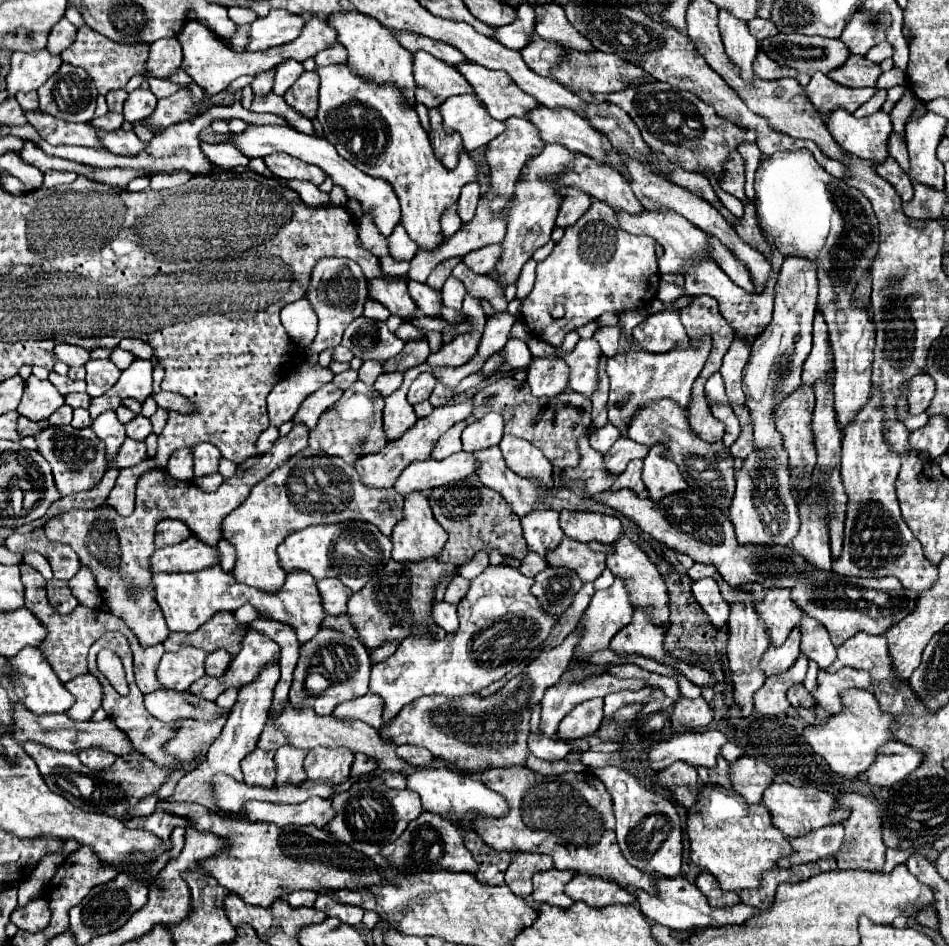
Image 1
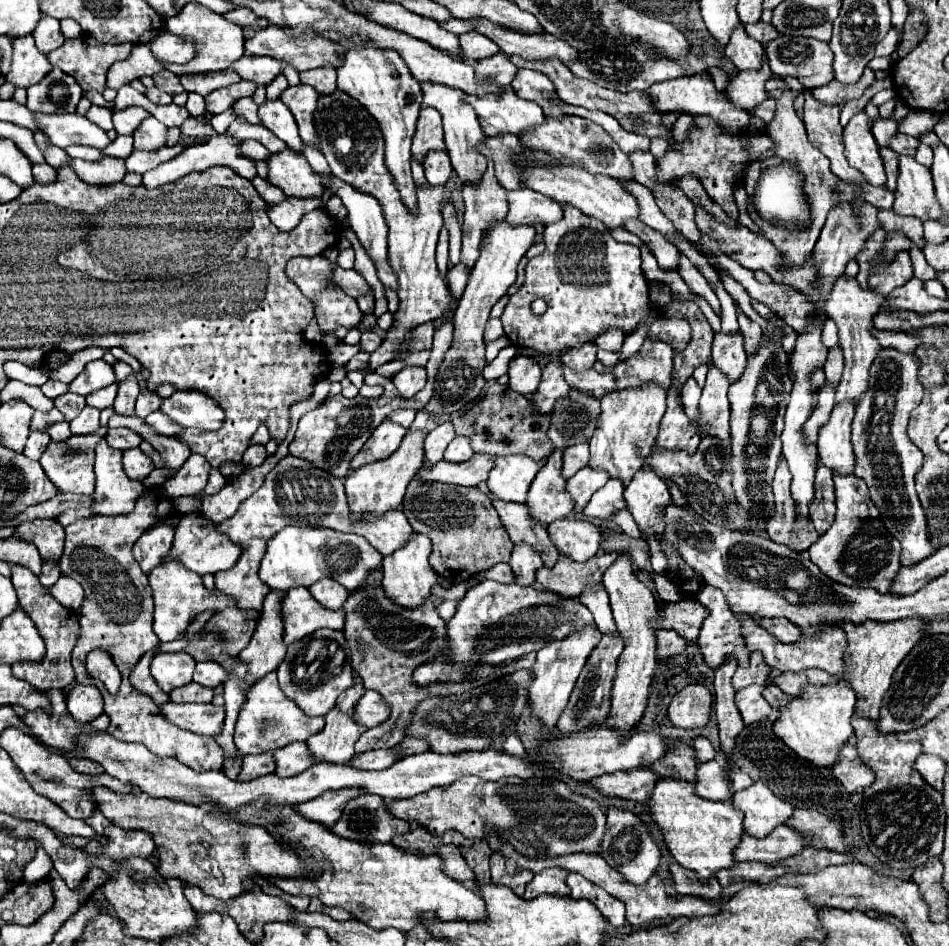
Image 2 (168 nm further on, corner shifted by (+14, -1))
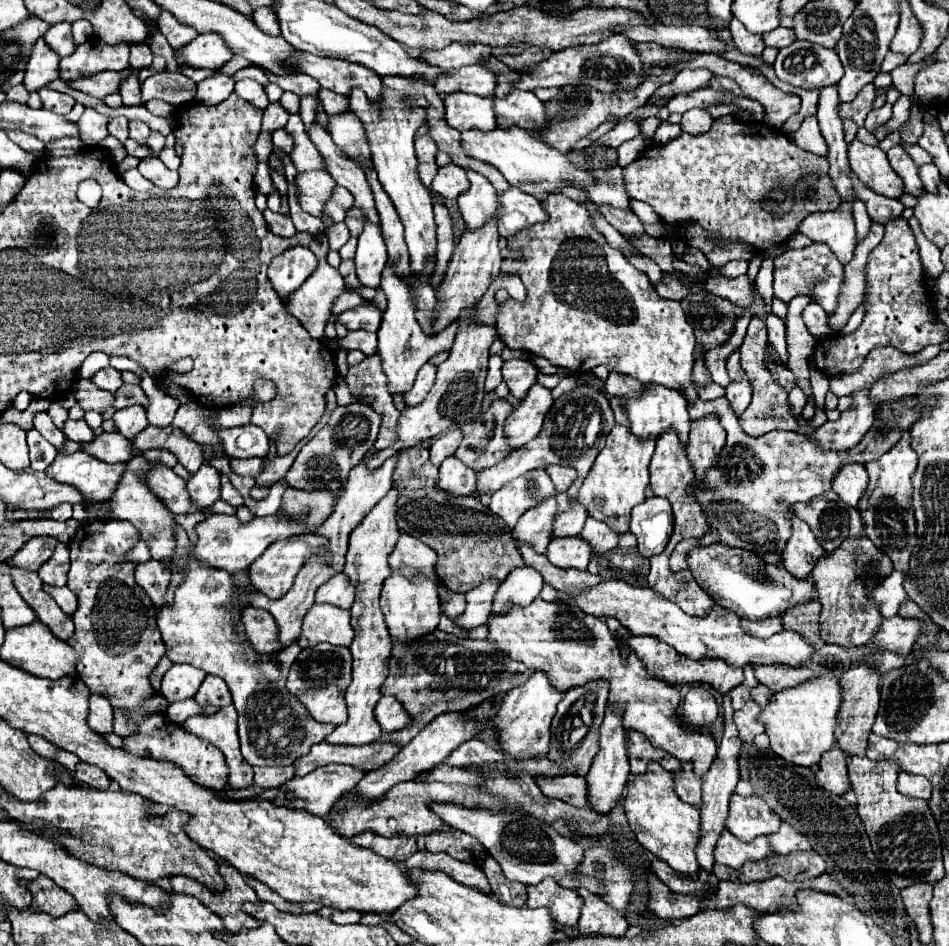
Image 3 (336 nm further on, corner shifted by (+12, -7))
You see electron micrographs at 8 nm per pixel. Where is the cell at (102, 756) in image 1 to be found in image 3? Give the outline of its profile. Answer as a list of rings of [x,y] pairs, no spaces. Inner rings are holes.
[[[80,762],[74,770],[74,778],[86,786],[92,786],[92,788],[98,788],[98,790],[106,790],[108,784],[110,784],[110,778],[96,766],[90,766],[86,762]]]

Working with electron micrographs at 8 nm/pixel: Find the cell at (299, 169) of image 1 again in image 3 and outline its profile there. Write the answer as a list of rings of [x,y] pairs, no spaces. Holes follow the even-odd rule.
[[[310,170],[308,174],[298,174],[294,186],[298,190],[300,208],[312,216],[320,216],[326,200],[332,194],[334,180],[326,170]]]

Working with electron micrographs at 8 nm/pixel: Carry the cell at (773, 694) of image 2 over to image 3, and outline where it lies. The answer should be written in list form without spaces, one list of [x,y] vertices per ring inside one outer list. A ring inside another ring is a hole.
[[[758,684],[756,688],[752,688],[750,696],[752,696],[752,700],[756,700],[756,702],[758,702],[758,704],[764,708],[764,706],[768,706],[768,702],[772,700],[774,692],[772,692],[772,690],[768,690],[764,684]]]

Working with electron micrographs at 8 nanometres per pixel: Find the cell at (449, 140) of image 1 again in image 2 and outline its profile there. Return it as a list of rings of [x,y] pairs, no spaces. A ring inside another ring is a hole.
[[[430,152],[430,156],[426,156],[424,160],[424,172],[426,172],[426,180],[432,186],[444,186],[450,176],[452,176],[452,164],[446,152]]]

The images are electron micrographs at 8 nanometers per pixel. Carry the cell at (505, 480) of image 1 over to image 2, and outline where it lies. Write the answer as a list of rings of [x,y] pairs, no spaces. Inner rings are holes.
[[[494,500],[494,508],[498,510],[498,516],[514,544],[532,546],[548,568],[552,568],[560,560],[560,552],[550,542],[546,528],[530,520],[526,504],[506,504],[502,500]]]

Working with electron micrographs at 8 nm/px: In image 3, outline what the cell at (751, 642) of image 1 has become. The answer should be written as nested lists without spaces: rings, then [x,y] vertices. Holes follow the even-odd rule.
[[[724,694],[724,736],[722,736],[722,742],[720,742],[720,748],[718,748],[718,756],[716,756],[716,762],[710,766],[708,774],[702,778],[704,780],[704,794],[702,794],[702,840],[696,848],[696,856],[700,860],[700,866],[704,870],[712,870],[712,864],[714,864],[714,846],[720,838],[720,832],[724,830],[724,822],[728,818],[728,804],[730,804],[730,796],[734,794],[734,788],[738,784],[738,778],[740,778],[740,770],[738,770],[738,756],[740,756],[740,738],[738,738],[738,730],[736,730],[736,724],[732,720],[732,706],[730,706],[730,696]]]

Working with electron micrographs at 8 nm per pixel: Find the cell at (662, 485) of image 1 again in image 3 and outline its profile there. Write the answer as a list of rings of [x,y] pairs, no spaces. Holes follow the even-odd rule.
[[[650,496],[632,508],[630,532],[638,538],[640,556],[660,554],[672,536],[672,508],[666,498]]]

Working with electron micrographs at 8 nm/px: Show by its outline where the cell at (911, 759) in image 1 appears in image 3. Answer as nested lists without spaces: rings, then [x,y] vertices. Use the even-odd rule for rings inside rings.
[[[838,746],[822,754],[816,778],[824,790],[830,790],[834,794],[846,794],[850,790],[852,784],[846,774],[846,754]]]

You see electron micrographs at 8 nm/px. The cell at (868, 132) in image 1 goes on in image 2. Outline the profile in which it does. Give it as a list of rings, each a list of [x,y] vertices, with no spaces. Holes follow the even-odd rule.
[[[864,112],[856,114],[846,130],[844,130],[844,148],[846,158],[852,168],[856,168],[864,180],[872,186],[884,186],[886,184],[886,172],[880,158],[880,148],[868,128],[868,116]]]

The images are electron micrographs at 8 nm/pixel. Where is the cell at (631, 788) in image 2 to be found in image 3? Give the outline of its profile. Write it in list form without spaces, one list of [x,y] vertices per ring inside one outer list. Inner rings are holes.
[[[562,776],[562,778],[540,778],[536,780],[540,790],[544,790],[544,794],[548,794],[548,798],[560,798],[562,802],[568,802],[572,806],[588,806],[588,810],[592,810],[590,802],[588,802],[588,782],[584,776]]]

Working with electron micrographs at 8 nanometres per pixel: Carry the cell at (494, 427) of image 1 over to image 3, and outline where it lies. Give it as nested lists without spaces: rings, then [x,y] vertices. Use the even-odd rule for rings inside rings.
[[[448,456],[440,466],[440,480],[436,486],[448,490],[450,494],[470,496],[476,490],[476,476],[474,470],[464,466],[464,462],[456,456]]]

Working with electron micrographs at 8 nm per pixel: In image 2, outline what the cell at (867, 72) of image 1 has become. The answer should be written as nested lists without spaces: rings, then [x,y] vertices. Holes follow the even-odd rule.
[[[870,68],[864,70],[862,78],[858,80],[858,84],[852,84],[852,86],[844,86],[844,84],[838,84],[836,80],[832,80],[830,84],[822,86],[822,88],[816,88],[812,90],[814,98],[816,100],[822,100],[822,104],[844,104],[848,100],[854,100],[854,98],[860,98],[864,94],[864,90],[876,80],[874,72]]]

